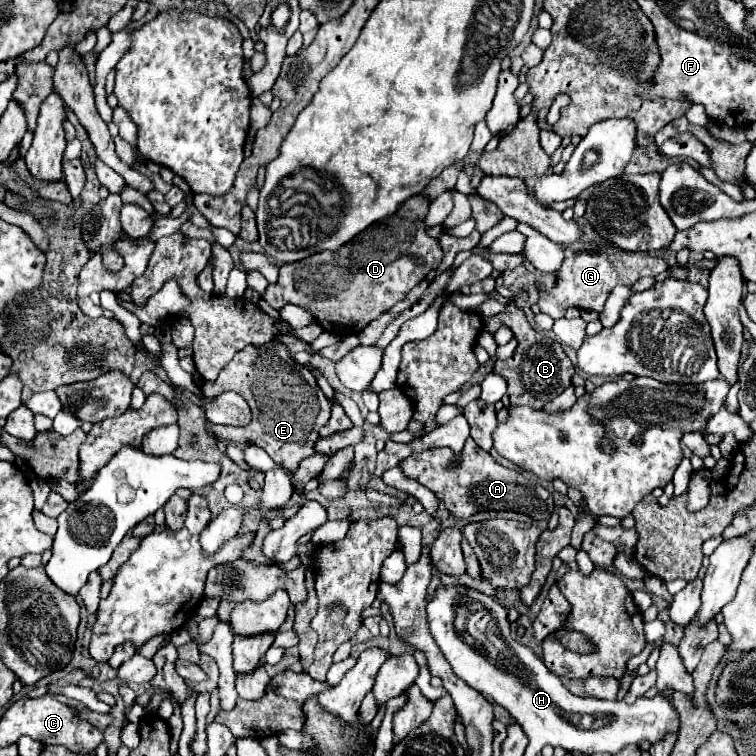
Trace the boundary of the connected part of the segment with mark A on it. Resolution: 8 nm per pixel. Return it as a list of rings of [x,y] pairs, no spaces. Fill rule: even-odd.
[[[472,438],[466,440],[462,450],[462,462],[452,466],[454,452],[448,447],[432,448],[424,452],[414,452],[400,462],[406,476],[416,478],[420,484],[430,488],[438,498],[444,500],[450,516],[468,518],[484,510],[514,510],[532,516],[534,520],[548,520],[554,512],[552,492],[540,484],[526,480],[516,470],[500,466],[486,450],[482,450]]]

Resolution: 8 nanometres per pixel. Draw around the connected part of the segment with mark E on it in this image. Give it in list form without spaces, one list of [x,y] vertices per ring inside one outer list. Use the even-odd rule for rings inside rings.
[[[268,342],[264,346],[246,346],[234,356],[232,362],[218,374],[214,382],[202,386],[205,396],[216,397],[232,390],[248,402],[252,410],[252,422],[248,428],[216,426],[206,420],[206,432],[210,436],[224,436],[224,440],[240,444],[256,444],[264,448],[274,462],[282,462],[288,470],[296,470],[300,460],[314,454],[314,442],[318,440],[318,430],[330,418],[330,402],[318,388],[314,374],[306,366],[294,364],[294,356],[284,342]]]

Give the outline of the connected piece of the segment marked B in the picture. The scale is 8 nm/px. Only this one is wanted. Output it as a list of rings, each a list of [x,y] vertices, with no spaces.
[[[508,304],[506,314],[484,317],[483,322],[484,331],[492,334],[502,324],[508,324],[512,328],[516,340],[518,340],[518,348],[516,348],[514,356],[508,358],[508,360],[498,360],[494,364],[494,372],[504,376],[504,380],[508,382],[508,396],[510,396],[512,406],[528,406],[532,410],[542,410],[546,402],[550,402],[552,398],[562,394],[572,384],[572,376],[576,372],[574,372],[572,362],[564,354],[560,342],[532,330],[532,326],[528,324],[524,312],[516,304]]]

